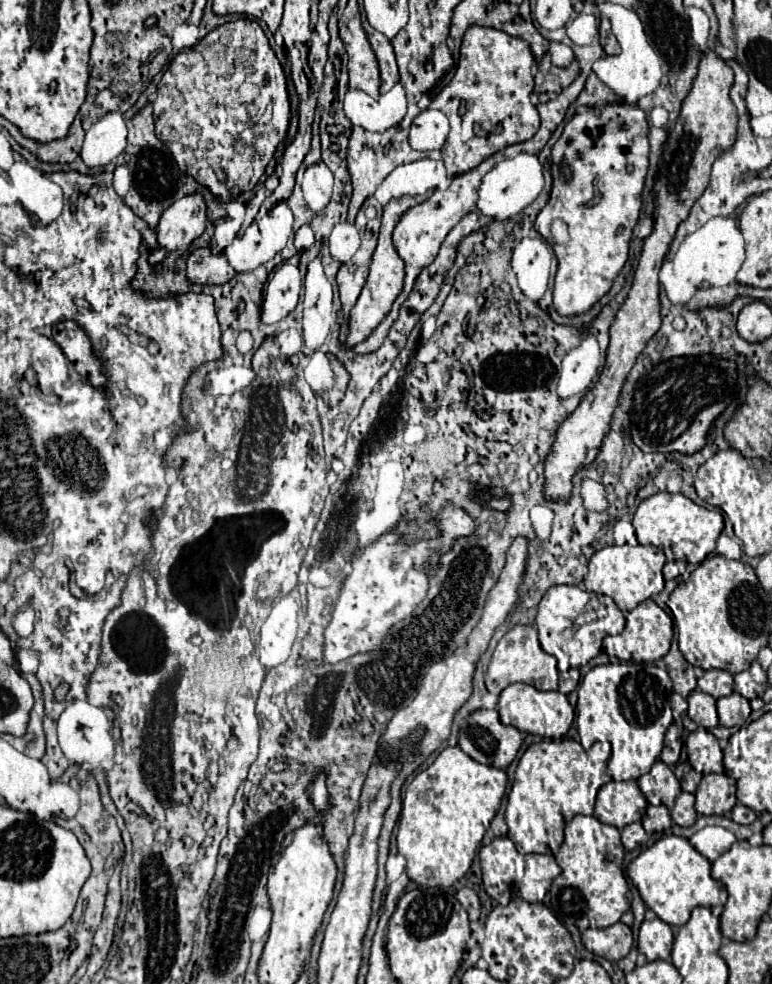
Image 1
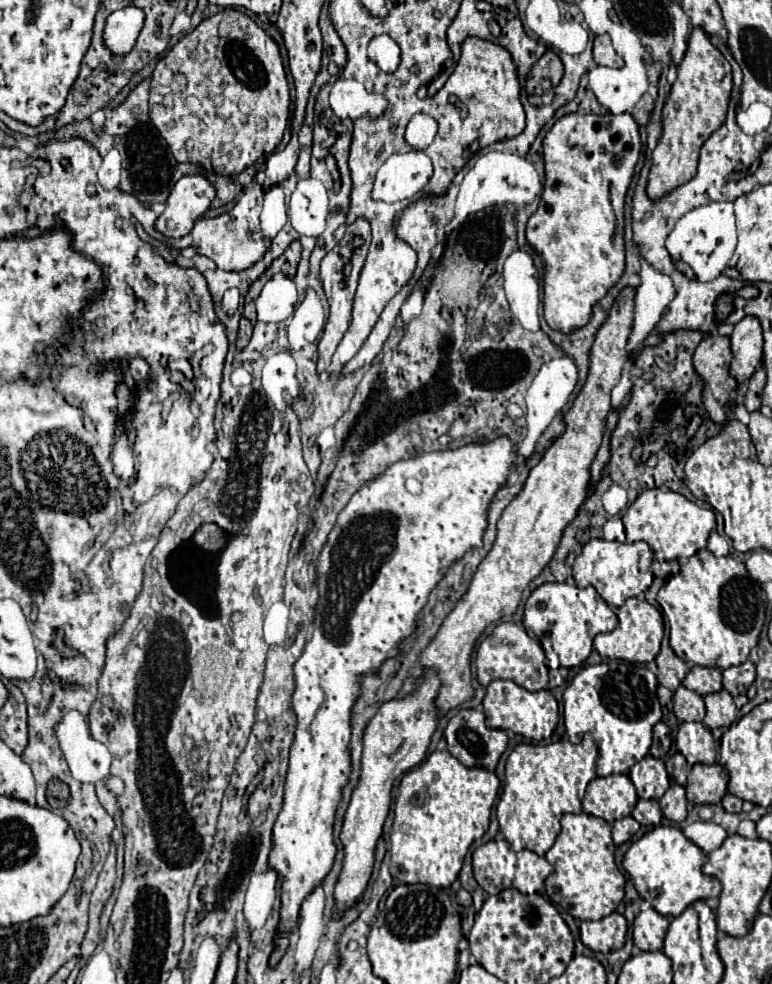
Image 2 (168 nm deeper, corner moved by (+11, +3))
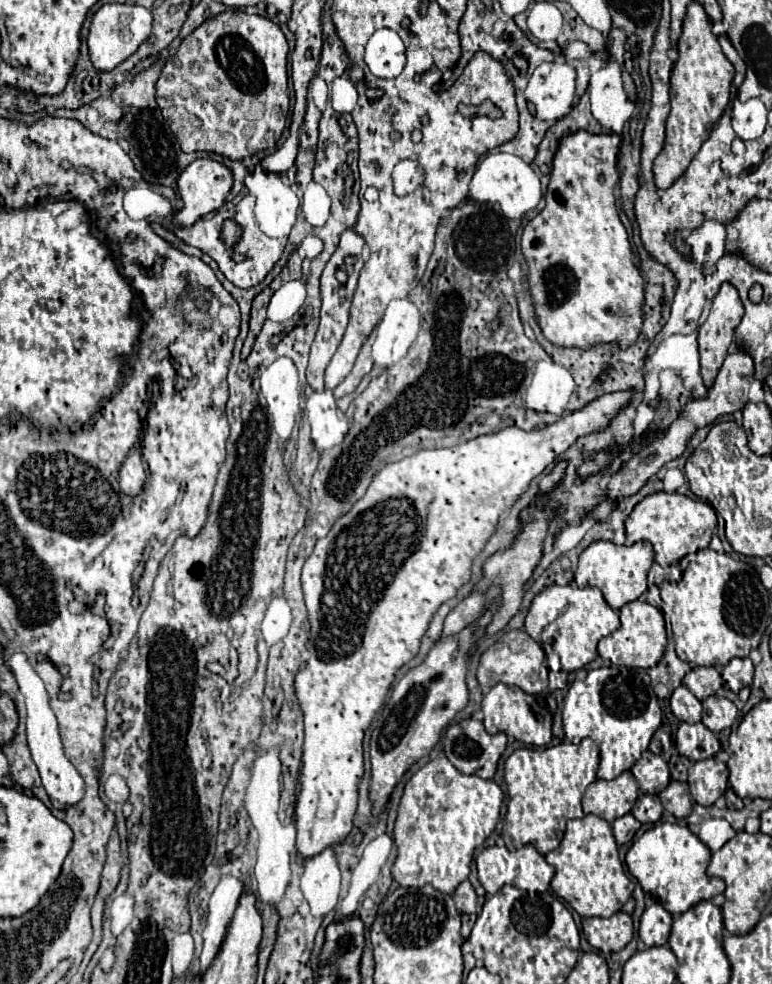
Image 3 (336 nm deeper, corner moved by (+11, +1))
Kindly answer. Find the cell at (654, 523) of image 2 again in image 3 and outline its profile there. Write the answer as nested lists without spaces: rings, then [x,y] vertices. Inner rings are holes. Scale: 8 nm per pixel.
[[[653,493],[635,505],[631,515],[625,521],[625,545],[637,541],[649,541],[655,549],[655,561],[659,565],[673,565],[685,555],[705,549],[717,529],[715,509],[705,501],[693,501],[687,495],[679,493]]]

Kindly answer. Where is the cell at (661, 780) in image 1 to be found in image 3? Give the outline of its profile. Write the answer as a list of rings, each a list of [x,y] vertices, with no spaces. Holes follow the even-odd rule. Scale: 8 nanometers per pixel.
[[[645,751],[643,757],[631,767],[641,793],[645,795],[659,795],[669,785],[669,767],[663,757]]]

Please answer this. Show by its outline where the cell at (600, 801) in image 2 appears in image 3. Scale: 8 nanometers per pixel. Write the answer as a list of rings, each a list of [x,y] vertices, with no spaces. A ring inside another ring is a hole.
[[[631,771],[605,781],[593,781],[583,795],[583,811],[593,813],[609,823],[627,815],[639,797],[639,787]]]

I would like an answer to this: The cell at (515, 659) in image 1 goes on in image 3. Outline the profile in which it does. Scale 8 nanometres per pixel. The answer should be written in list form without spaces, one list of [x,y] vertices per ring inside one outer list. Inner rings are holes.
[[[507,631],[503,633],[483,655],[477,669],[477,681],[483,689],[489,689],[497,683],[515,685],[525,693],[537,695],[547,689],[547,669],[545,669],[545,653],[539,643],[535,643],[525,631]]]

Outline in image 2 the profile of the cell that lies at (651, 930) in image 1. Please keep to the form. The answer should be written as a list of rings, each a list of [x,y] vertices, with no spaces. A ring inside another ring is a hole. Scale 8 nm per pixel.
[[[645,909],[635,917],[633,941],[641,951],[661,951],[669,919],[655,909]]]

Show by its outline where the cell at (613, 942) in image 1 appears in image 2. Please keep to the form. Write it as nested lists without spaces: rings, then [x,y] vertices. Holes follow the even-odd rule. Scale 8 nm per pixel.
[[[611,913],[599,921],[581,923],[581,941],[585,947],[609,953],[621,949],[627,935],[627,919],[621,913]]]

